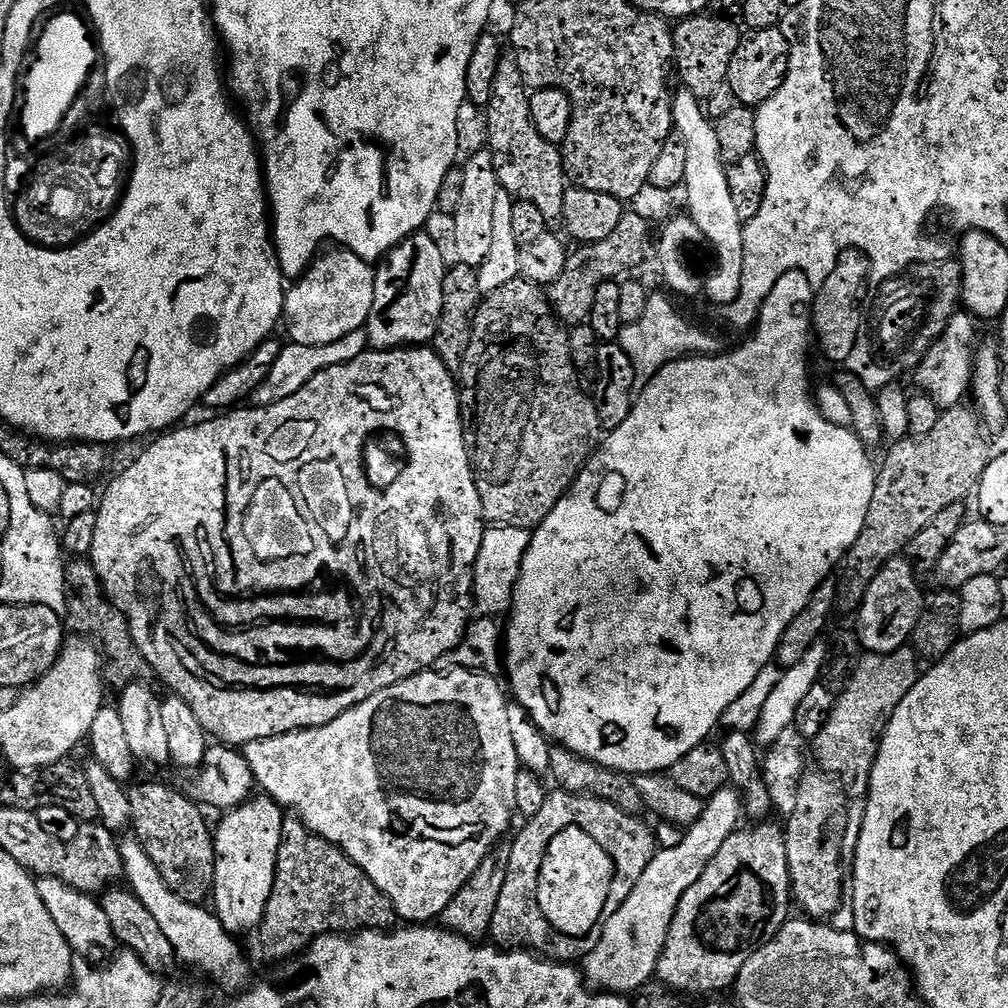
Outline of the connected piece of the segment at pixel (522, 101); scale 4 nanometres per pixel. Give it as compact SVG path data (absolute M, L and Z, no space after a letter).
M511 52L505 53L495 75L494 94L486 106L489 122L486 148L492 153L501 189L507 189L517 201L525 200L538 206L548 226L559 225L564 218L566 194L570 187L564 170L564 153L538 134L538 126L534 126L530 114L529 95L529 89L518 70L516 56Z

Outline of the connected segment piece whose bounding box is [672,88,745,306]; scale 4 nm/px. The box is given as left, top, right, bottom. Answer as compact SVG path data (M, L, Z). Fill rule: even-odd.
M679 89L673 95L672 101L672 125L677 136L686 146L686 174L684 175L683 187L688 188L687 215L697 224L697 228L704 235L707 247L716 251L716 265L712 268L709 276L703 277L703 295L709 296L716 304L727 306L738 298L742 290L742 262L744 261L744 226L745 221L738 218L738 208L734 206L734 198L730 195L730 182L725 161L721 160L721 147L718 145L718 136L713 121L708 119L707 113L693 92L688 89Z

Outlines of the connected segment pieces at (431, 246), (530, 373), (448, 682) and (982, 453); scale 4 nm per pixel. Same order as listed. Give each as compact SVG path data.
M424 230L413 232L412 235L399 241L396 247L388 249L387 256L383 257L379 264L375 269L374 306L370 306L366 325L369 345L376 350L431 345L436 339L438 322L442 314L442 282L446 271L442 253L434 243L434 238L430 238Z
M513 282L508 287L501 288L498 292L499 298L504 299L504 308L496 304L489 310L488 316L496 320L505 312L508 315L508 321L505 322L504 328L508 331L508 336L512 339L512 344L504 344L501 348L496 348L488 356L488 361L480 368L480 373L476 376L476 417L470 420L470 455L472 457L472 477L476 480L478 494L482 498L482 510L484 511L485 521L492 524L505 524L506 526L518 526L535 530L558 506L560 499L568 493L568 488L576 481L576 475L584 467L592 453L596 451L602 439L602 425L598 418L595 399L591 395L584 393L584 388L580 385L581 373L572 361L570 354L570 338L568 337L569 329L561 324L560 320L552 310L551 304L543 287L529 284L527 282Z
M468 666L419 672L386 690L378 690L378 694L346 710L334 718L334 722L317 728L299 728L297 732L287 732L274 738L255 740L243 745L242 751L261 793L271 796L285 810L293 808L296 811L293 813L310 831L341 848L367 874L370 882L382 890L401 921L412 926L424 926L442 915L450 898L454 898L454 894L466 886L470 874L474 874L482 858L486 858L486 854L505 839L504 831L512 824L514 789L522 769L518 762L518 750L514 750L514 742L510 738L510 700L505 685L501 681L500 685L496 679L495 675Z
M964 407L943 409L930 434L897 440L889 447L892 449L885 454L884 465L879 465L876 474L874 498L870 498L870 510L866 510L866 526L862 526L858 542L854 542L852 549L844 555L844 559L838 565L836 608L839 611L855 613L870 582L878 574L878 570L882 570L884 563L899 557L907 549L914 534L924 530L934 520L935 515L941 510L946 510L946 506L961 503L965 499L963 496L968 491L969 495L979 485L990 459L988 440L984 437L985 429L978 423L973 409Z

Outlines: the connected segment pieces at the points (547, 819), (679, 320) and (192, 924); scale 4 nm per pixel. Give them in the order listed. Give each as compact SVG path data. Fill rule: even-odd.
M563 790L549 791L542 810L527 817L525 824L528 825L510 840L510 866L506 866L506 883L502 886L502 895L498 897L498 906L494 910L491 943L504 950L527 950L545 960L576 962L587 956L585 938L559 933L542 914L538 904L538 878L544 851L564 827L580 827L586 831L601 843L615 864L611 903L621 904L630 898L630 890L634 890L638 878L642 878L646 866L658 851L655 831L647 828L640 819L639 815L620 810L618 806L593 796L579 796Z
M649 295L646 314L638 322L626 324L620 330L620 348L634 366L634 393L638 394L654 379L661 368L671 360L679 360L689 354L708 354L713 351L712 340L700 328L695 328L664 296Z
M129 838L119 841L118 847L124 860L124 873L130 891L140 899L142 906L146 906L146 910L150 910L150 914L154 914L158 926L162 926L162 931L166 933L170 946L174 946L177 961L184 963L185 960L186 963L201 968L206 975L220 980L222 987L229 988L229 993L236 994L247 989L250 984L248 960L236 945L237 937L224 929L215 911L186 902L177 892L172 891L139 840Z

